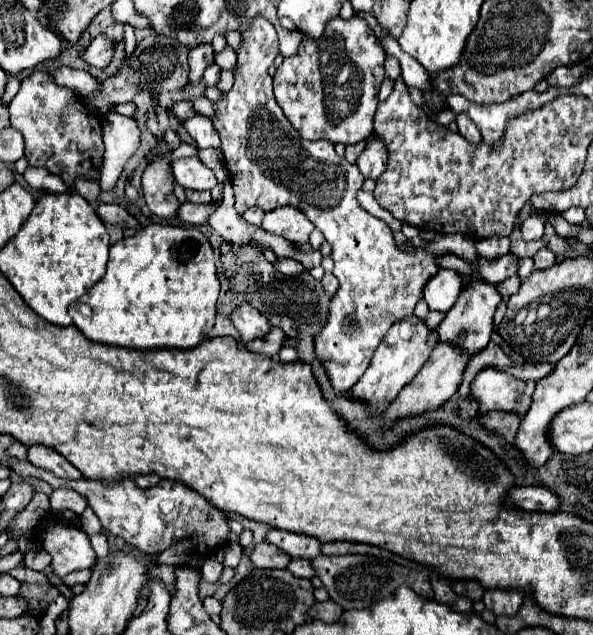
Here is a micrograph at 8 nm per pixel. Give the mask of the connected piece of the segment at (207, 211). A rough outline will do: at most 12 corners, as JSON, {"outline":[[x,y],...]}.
{"outline":[[214,203],[178,207],[176,217],[188,225],[202,225],[214,213]]}

